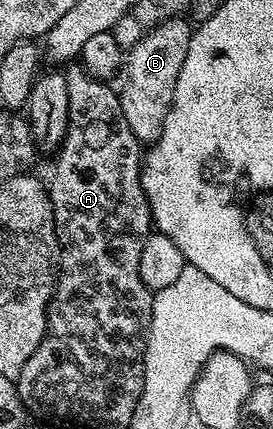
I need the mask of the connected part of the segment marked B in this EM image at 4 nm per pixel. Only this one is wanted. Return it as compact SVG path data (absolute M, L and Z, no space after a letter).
M176 18L174 20L166 20L163 24L158 24L149 34L145 34L145 38L141 38L141 42L137 42L125 56L125 72L127 68L127 81L124 82L123 88L121 87L121 95L119 101L121 102L121 110L125 114L125 122L129 122L129 130L133 130L133 134L144 145L150 146L163 135L163 127L165 126L165 120L171 110L171 103L175 97L175 91L177 90L178 79L181 78L181 66L185 66L185 58L189 54L189 46L191 45L191 33L193 31L192 25L188 23L186 19Z

